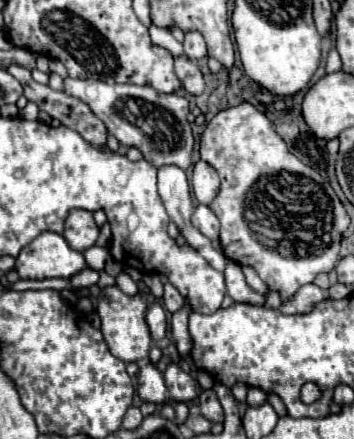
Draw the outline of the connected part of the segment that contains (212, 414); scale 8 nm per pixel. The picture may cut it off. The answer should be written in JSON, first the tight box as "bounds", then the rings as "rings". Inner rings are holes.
{"bounds":[198,390,224,422],"rings":[[[204,390],[200,396],[198,396],[198,404],[200,404],[200,410],[202,410],[202,416],[210,422],[224,422],[224,412],[222,412],[222,406],[218,402],[218,396],[214,390]]]}

